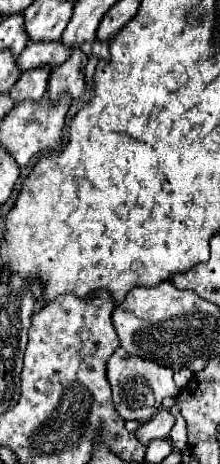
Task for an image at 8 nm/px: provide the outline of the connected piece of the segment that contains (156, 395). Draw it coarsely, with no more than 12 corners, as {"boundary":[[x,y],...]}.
{"boundary":[[117,349],[115,411],[139,423],[179,393],[173,371]]}

